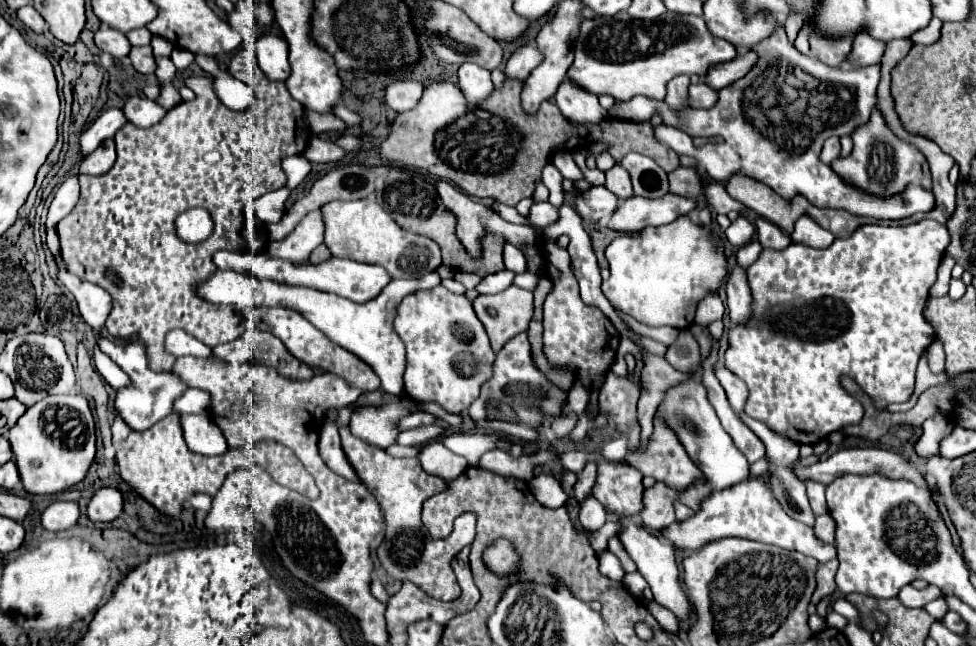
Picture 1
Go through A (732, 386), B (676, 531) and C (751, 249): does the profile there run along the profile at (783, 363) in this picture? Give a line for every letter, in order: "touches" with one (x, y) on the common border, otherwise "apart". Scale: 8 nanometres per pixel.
A: touches (743, 382)
B: apart
C: touches (754, 261)

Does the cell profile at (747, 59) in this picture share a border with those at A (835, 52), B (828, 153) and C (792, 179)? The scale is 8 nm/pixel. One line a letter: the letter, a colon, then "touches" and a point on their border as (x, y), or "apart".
A: apart
B: apart
C: touches (742, 76)

